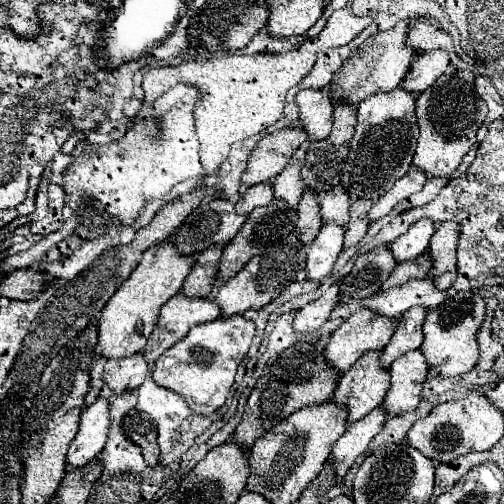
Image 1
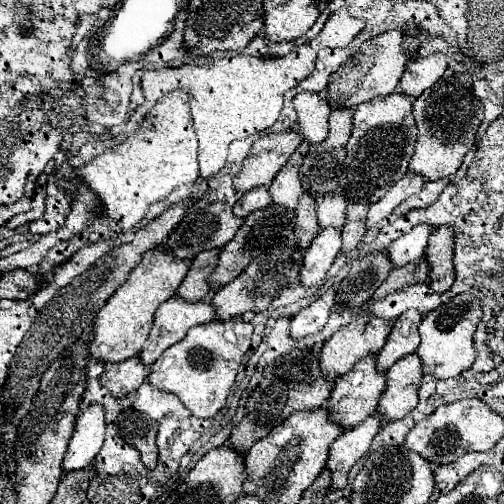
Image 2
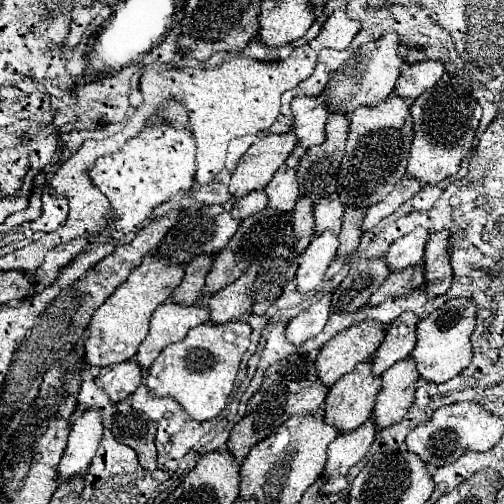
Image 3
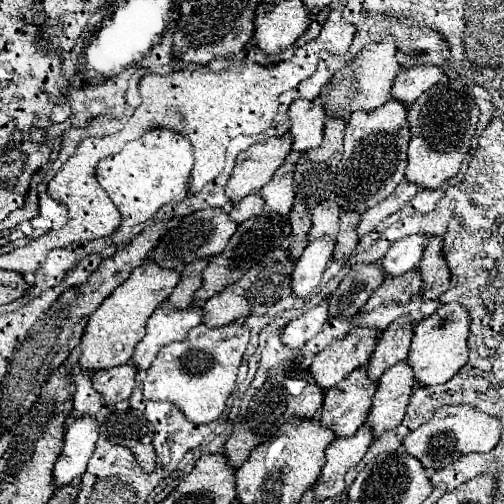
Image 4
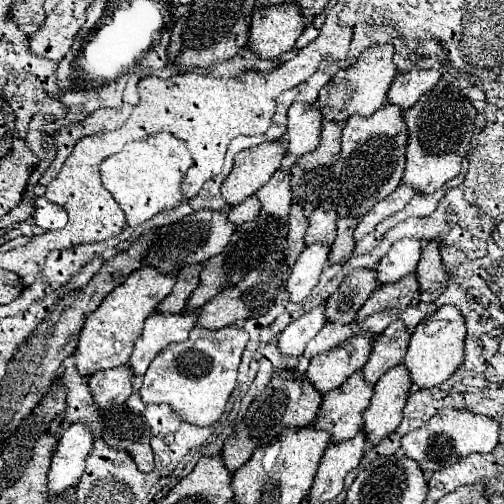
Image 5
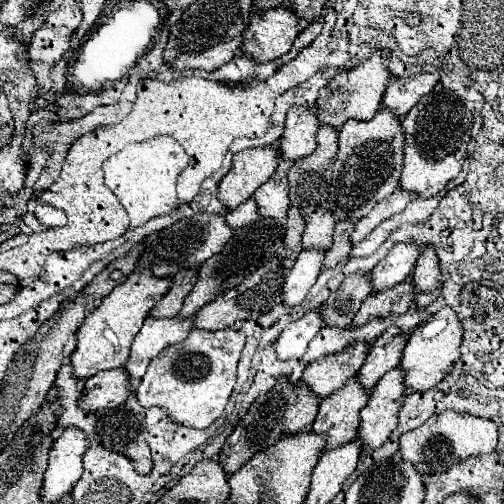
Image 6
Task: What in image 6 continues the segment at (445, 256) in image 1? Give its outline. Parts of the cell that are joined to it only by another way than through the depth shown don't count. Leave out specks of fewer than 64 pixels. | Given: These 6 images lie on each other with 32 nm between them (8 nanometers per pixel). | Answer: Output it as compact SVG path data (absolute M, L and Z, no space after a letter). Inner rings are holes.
M424 248L418 256L416 268L412 270L412 280L416 284L416 296L414 296L414 308L424 308L432 304L442 286L442 276L438 268L438 258L432 248Z

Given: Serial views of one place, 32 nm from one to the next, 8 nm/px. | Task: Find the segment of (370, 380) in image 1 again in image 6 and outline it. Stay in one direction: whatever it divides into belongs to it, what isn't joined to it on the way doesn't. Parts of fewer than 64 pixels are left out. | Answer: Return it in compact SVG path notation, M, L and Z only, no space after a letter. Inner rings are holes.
M352 378L338 392L320 402L320 410L312 424L312 432L326 436L324 452L344 446L356 438L360 410L364 408L368 398L370 390L364 392L356 378Z

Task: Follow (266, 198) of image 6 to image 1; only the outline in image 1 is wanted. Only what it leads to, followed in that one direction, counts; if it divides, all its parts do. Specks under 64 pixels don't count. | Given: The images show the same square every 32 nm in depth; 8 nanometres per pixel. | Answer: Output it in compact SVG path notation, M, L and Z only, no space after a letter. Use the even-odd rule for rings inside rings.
M300 146L296 154L290 158L290 162L286 164L286 168L274 180L274 198L288 202L290 208L298 206L298 200L304 192L304 182L300 178L304 156L306 156L306 146Z

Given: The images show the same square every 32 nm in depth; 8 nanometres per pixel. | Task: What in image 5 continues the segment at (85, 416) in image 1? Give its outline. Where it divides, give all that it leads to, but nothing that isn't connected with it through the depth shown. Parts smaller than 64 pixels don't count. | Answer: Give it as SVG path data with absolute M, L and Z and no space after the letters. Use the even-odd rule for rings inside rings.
M72 424L60 436L48 470L48 496L56 498L80 482L84 460L92 448L92 434L82 424Z

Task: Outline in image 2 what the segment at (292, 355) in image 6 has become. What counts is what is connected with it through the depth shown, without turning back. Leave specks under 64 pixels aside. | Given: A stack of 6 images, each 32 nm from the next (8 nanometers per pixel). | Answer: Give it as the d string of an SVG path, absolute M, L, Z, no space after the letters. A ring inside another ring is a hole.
M330 288L316 302L312 302L308 308L298 312L290 322L290 338L302 340L308 334L320 332L330 316L330 308L334 304L334 294L336 294L336 290Z

